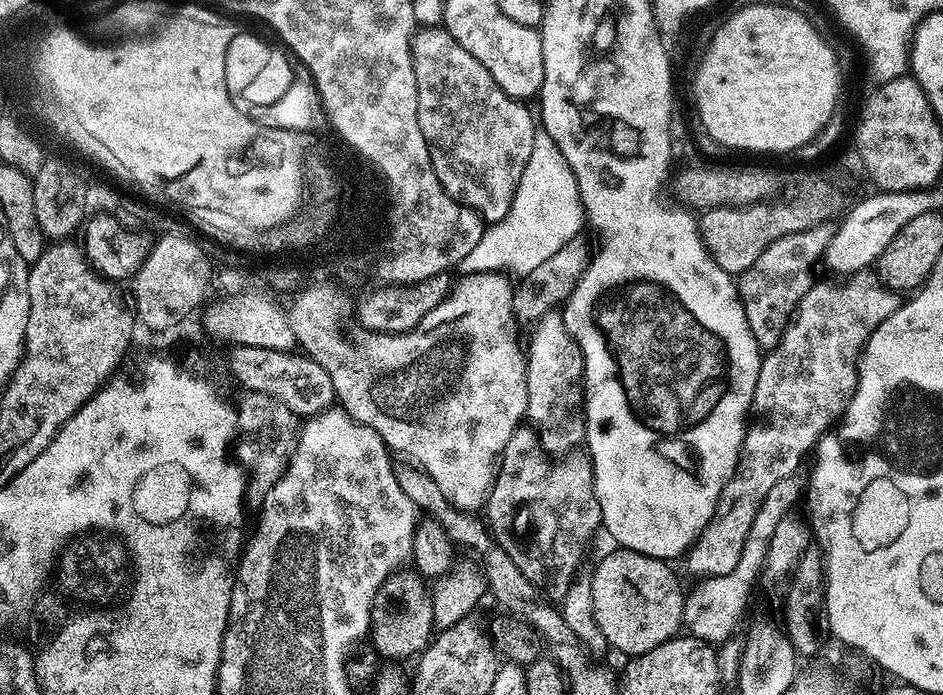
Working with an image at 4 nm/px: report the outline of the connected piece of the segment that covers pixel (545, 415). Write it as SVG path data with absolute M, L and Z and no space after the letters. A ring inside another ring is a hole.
M559 311L551 312L550 314L546 314L542 319L540 319L539 323L534 326L534 329L531 331L532 341L527 342L526 344L526 363L528 365L528 369L526 370L526 406L528 407L526 413L526 420L533 431L536 432L537 439L540 440L541 447L544 448L545 452L549 457L552 458L564 458L567 452L572 452L576 447L583 445L585 443L584 438L584 355L582 354L582 350L578 346L578 342L574 342L574 338L570 333L566 330L566 326L564 325L563 315Z

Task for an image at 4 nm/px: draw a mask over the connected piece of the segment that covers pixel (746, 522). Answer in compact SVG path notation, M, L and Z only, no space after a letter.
M872 270L855 272L840 283L844 284L836 284L833 288L828 284L813 283L789 320L788 329L785 330L780 343L763 353L758 382L752 395L754 419L747 425L740 461L736 463L736 473L732 475L730 482L726 482L710 522L682 560L690 575L707 578L729 574L730 570L734 570L742 556L750 526L753 525L766 494L782 478L797 475L796 467L803 462L804 455L807 452L809 455L821 436L843 416L848 408L848 400L856 389L856 374L865 342L873 330L883 320L890 318L890 314L894 314L894 310L902 303L901 297L885 288L880 277Z

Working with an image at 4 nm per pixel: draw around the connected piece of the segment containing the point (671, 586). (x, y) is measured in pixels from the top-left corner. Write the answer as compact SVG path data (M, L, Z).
M622 547L614 548L597 564L592 576L590 575L589 584L594 599L595 618L611 649L616 648L630 658L640 656L654 650L662 642L673 639L681 631L686 594L671 568L667 561Z

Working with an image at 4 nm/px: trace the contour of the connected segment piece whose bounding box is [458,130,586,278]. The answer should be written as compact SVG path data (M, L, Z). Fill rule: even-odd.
M537 130L534 150L530 150L530 162L526 162L526 170L522 170L508 216L485 227L482 238L478 238L478 246L462 258L459 271L466 276L494 272L523 278L541 262L546 262L546 258L562 250L566 242L577 239L581 235L580 227L583 229L585 224L578 182L566 158L562 158L562 150L554 146L554 138L550 138L550 134Z

